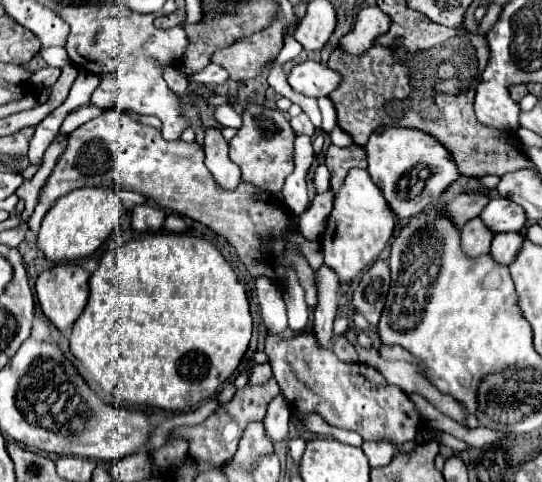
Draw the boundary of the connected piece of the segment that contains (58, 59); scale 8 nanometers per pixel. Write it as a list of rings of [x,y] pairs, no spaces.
[[[43,47],[41,57],[51,65],[51,67],[65,67],[69,63],[67,51],[63,47]]]

